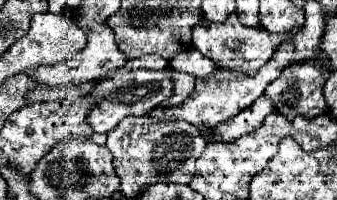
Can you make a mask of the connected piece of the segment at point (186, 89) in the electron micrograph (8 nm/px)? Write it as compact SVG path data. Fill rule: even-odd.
M168 68L170 74L172 74L172 82L174 82L174 94L172 98L162 106L162 108L168 108L168 106L180 106L180 102L184 102L184 98L190 98L192 90L194 90L194 84L196 84L196 78L188 72L178 72L174 68Z

